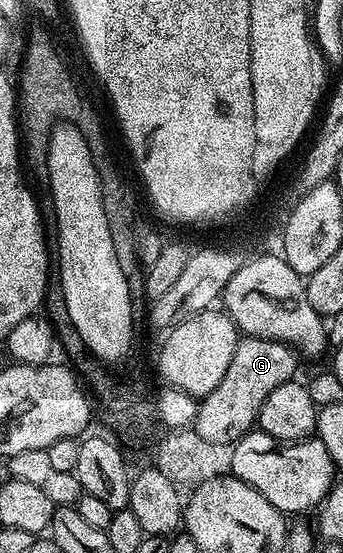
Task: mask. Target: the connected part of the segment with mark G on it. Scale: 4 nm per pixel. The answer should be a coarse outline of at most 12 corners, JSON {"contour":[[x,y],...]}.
{"contour":[[242,337],[200,399],[198,436],[221,445],[257,426],[263,400],[294,381],[297,351]]}

